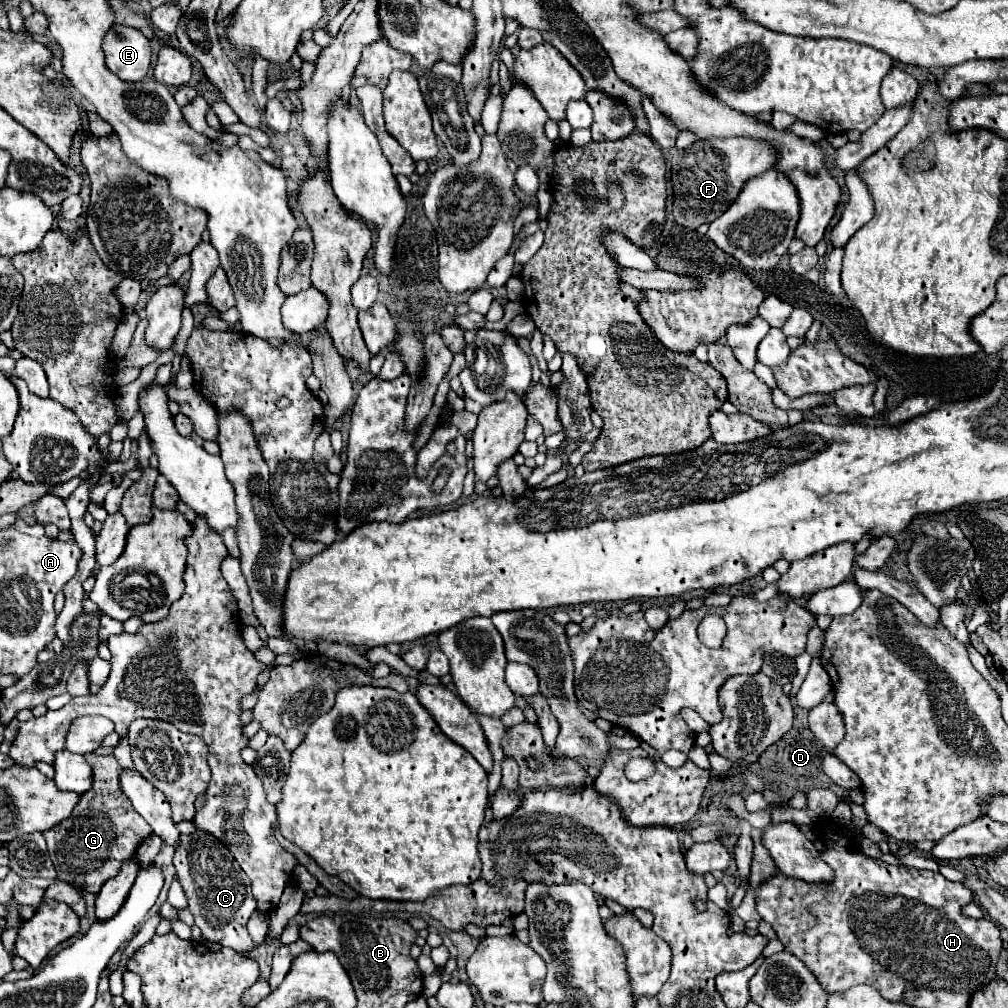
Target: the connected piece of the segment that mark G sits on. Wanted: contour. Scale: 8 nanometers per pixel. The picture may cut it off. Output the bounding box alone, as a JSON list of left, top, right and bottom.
[44,753,152,893]

